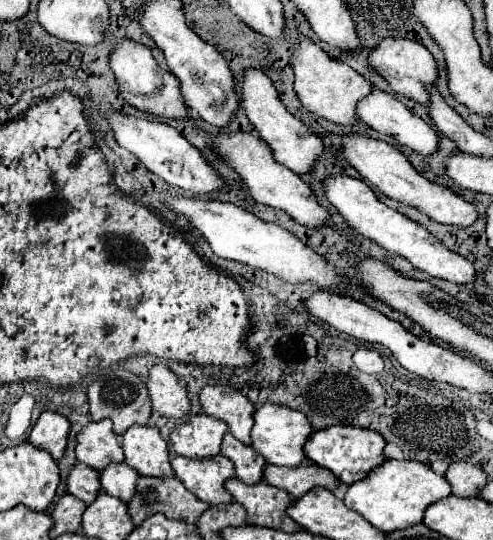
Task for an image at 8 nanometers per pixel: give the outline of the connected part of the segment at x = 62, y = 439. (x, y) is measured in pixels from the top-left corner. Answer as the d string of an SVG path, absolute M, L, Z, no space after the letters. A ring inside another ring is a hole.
M44 411L36 421L36 425L32 427L28 441L36 447L40 445L40 449L50 451L52 457L60 461L68 445L68 433L70 433L70 421L64 415Z

